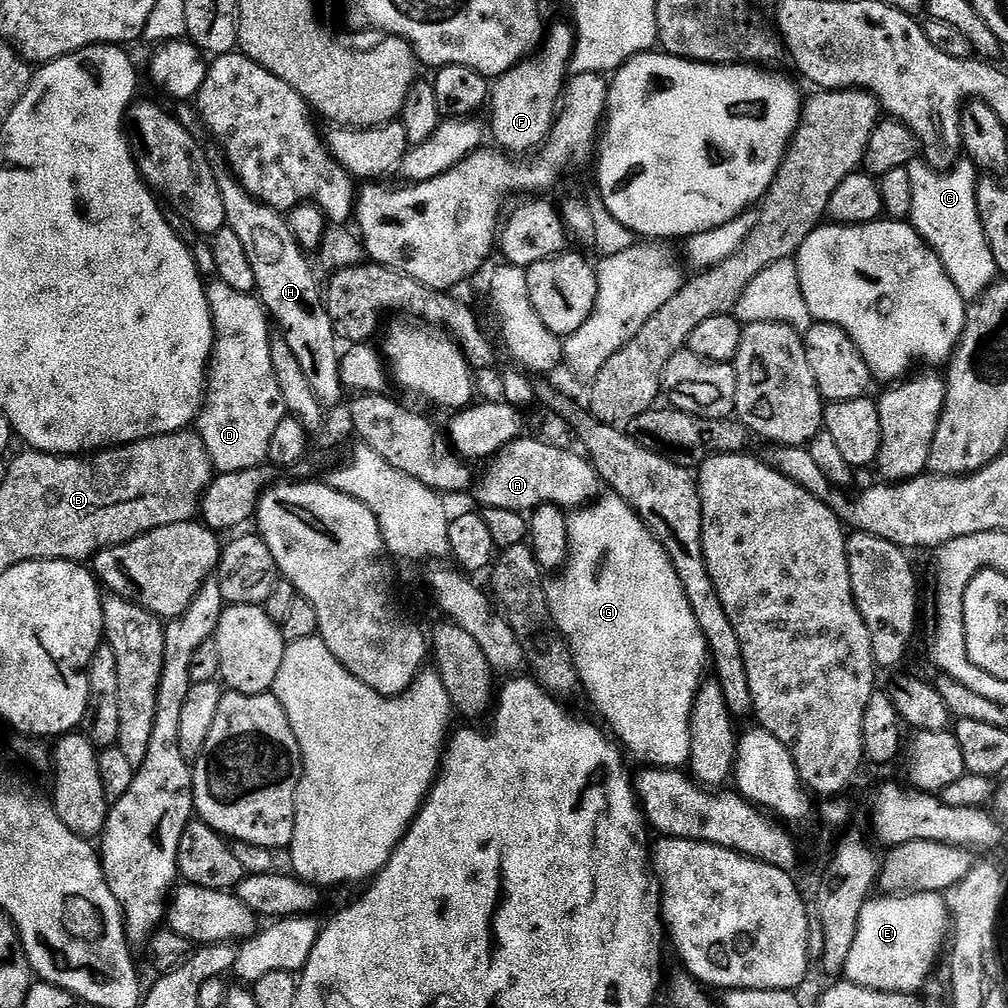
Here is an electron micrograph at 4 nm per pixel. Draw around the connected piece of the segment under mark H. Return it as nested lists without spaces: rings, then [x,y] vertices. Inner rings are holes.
[[[217,163],[214,171],[222,206],[226,206],[227,227],[238,234],[238,239],[246,250],[246,258],[250,258],[260,303],[264,305],[264,310],[274,321],[275,327],[277,324],[282,331],[288,332],[281,332],[282,338],[290,346],[294,358],[298,358],[310,382],[310,390],[314,390],[320,403],[325,406],[338,403],[340,392],[342,393],[341,353],[336,352],[336,331],[332,329],[330,314],[326,314],[324,309],[321,281],[316,281],[316,276],[304,257],[307,256],[305,249],[294,238],[287,219],[276,209],[255,200],[233,176],[227,163]]]

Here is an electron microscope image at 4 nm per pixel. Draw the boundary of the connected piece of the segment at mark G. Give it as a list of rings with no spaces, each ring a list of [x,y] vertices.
[[[615,494],[607,495],[601,495],[595,502],[573,511],[567,517],[569,557],[562,572],[564,577],[556,585],[548,588],[548,608],[552,612],[552,620],[556,623],[556,627],[568,641],[568,647],[572,649],[572,657],[576,663],[576,672],[580,676],[583,691],[585,693],[588,691],[592,695],[592,704],[600,711],[599,719],[607,725],[611,735],[623,745],[627,755],[637,756],[642,762],[641,765],[644,766],[680,770],[687,765],[690,758],[690,714],[694,706],[694,698],[706,676],[704,664],[706,668],[706,661],[709,659],[708,643],[702,630],[698,630],[698,620],[694,618],[694,612],[690,610],[690,604],[678,582],[678,576],[674,574],[672,563],[669,562],[662,546],[656,541],[656,537],[648,531],[648,527],[642,523],[627,502]]]

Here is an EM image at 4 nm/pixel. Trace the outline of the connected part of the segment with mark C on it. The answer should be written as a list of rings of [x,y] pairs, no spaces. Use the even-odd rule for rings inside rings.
[[[960,159],[947,170],[937,170],[924,162],[908,165],[910,186],[914,186],[910,223],[940,259],[958,294],[962,294],[966,302],[971,302],[997,279],[998,269],[976,205],[978,169],[971,160]]]

